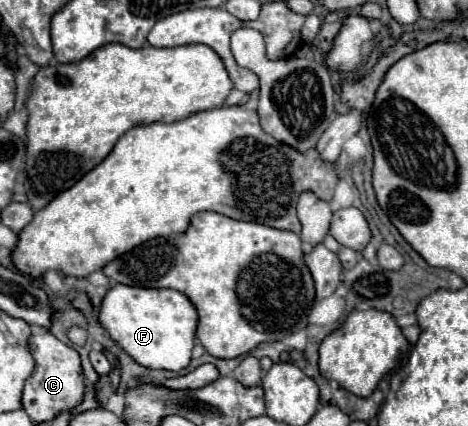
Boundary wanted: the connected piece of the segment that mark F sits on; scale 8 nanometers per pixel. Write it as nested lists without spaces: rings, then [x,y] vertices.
[[[117,283],[103,297],[99,323],[127,355],[147,369],[181,371],[191,361],[197,311],[193,303],[175,289],[145,289]]]

